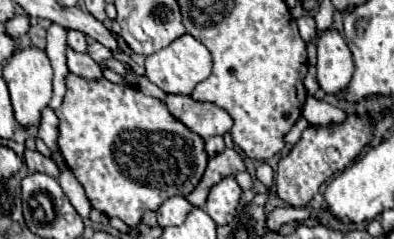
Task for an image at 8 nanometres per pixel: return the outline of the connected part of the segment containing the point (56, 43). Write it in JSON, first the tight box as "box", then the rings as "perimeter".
{"box":[46,24,68,110],"perimeter":[[[52,24],[48,28],[46,40],[48,40],[46,54],[48,54],[52,68],[54,68],[54,94],[52,94],[52,100],[50,100],[48,106],[56,110],[62,104],[62,96],[66,92],[64,80],[68,76],[68,68],[66,68],[66,28]]]}

